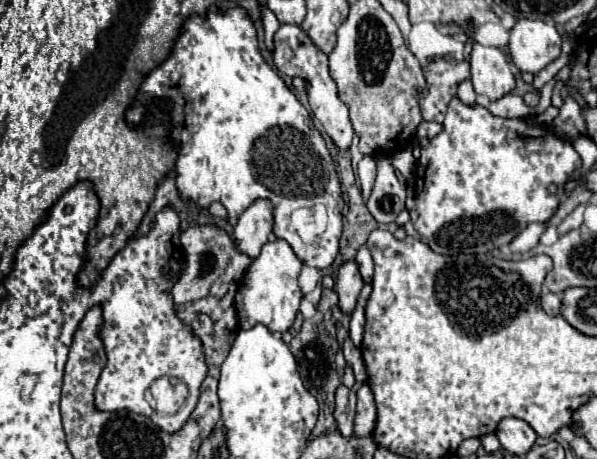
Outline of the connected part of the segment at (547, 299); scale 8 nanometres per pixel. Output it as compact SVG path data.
M544 293L540 297L540 307L548 315L558 315L560 313L560 305L562 305L562 301L560 301L560 295L558 293Z

